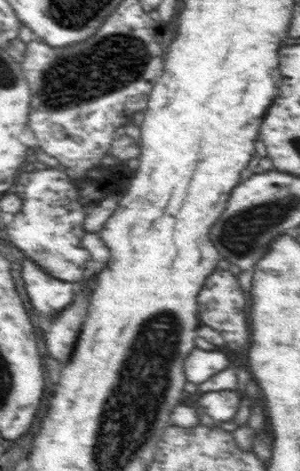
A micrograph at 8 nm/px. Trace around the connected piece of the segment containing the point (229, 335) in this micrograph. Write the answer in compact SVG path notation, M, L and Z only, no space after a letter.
M216 268L206 278L206 286L202 288L202 292L198 296L198 306L200 306L198 314L200 314L202 322L204 322L204 325L217 330L232 352L240 352L250 340L248 314L246 314L247 294L240 287L236 275L232 275L228 270Z

